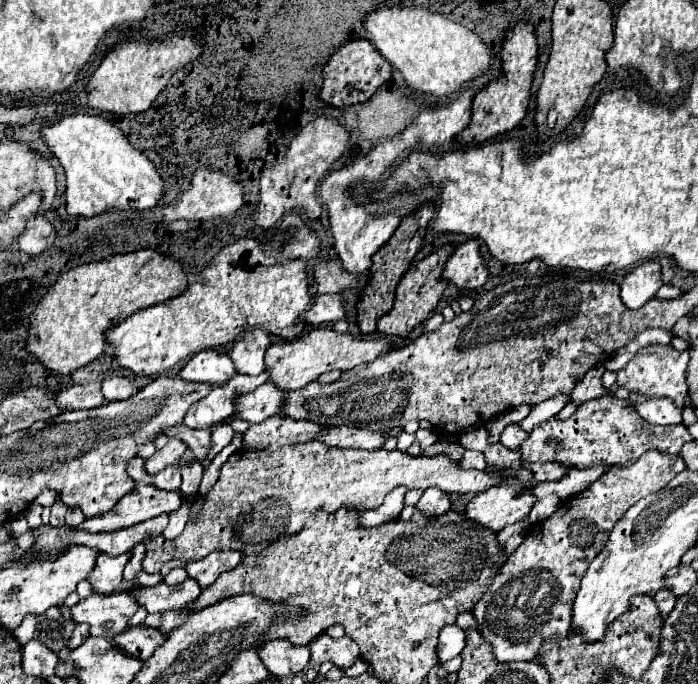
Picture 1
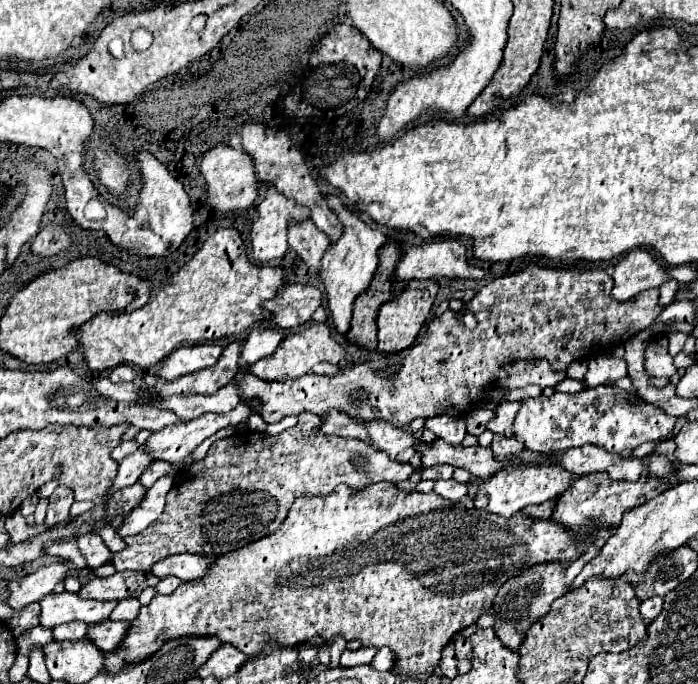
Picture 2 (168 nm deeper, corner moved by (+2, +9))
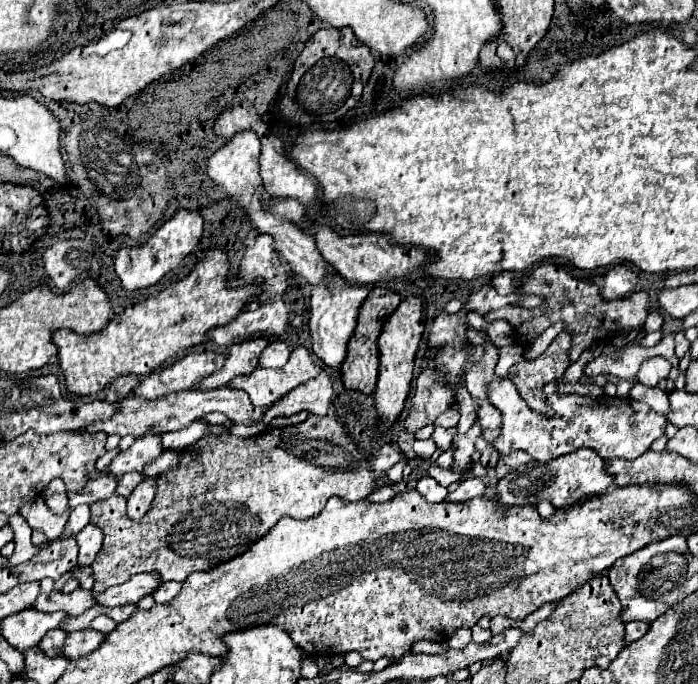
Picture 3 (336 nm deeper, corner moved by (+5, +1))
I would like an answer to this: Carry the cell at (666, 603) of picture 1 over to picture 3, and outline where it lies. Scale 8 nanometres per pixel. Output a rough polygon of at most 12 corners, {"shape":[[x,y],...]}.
{"shape":[[647,622],[625,624],[627,642],[641,638],[647,630]]}

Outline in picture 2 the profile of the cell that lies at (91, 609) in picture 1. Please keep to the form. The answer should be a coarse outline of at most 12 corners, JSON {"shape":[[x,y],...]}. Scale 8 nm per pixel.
{"shape":[[62,592],[42,598],[40,624],[104,622],[118,602]]}

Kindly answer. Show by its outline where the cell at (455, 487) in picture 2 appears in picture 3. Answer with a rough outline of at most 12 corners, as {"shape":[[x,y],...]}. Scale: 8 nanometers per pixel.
{"shape":[[465,476],[447,502],[465,502],[485,492],[485,482]]}

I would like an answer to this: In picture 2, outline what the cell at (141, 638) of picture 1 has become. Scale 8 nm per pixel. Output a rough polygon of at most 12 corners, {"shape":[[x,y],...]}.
{"shape":[[104,620],[86,636],[98,650],[112,652],[124,640],[128,622]]}

